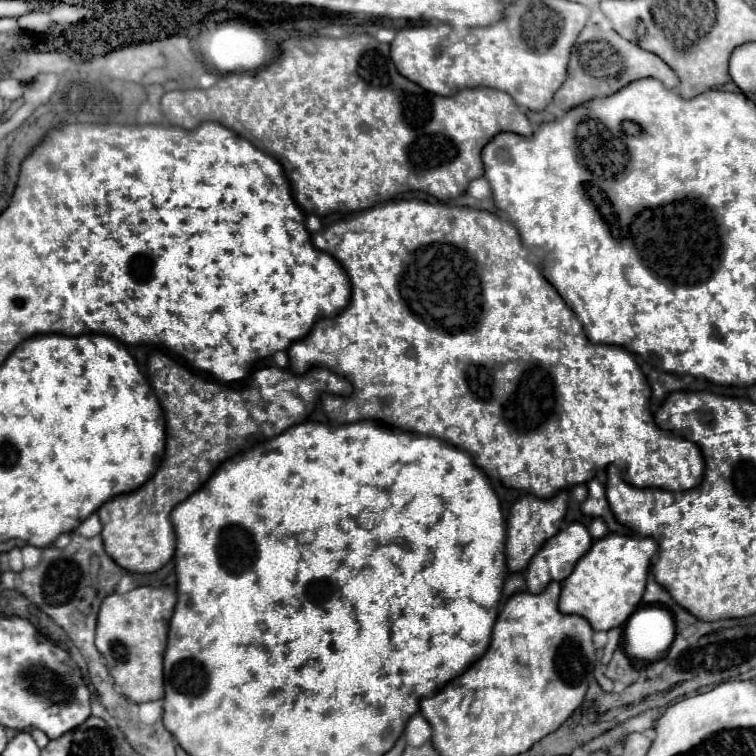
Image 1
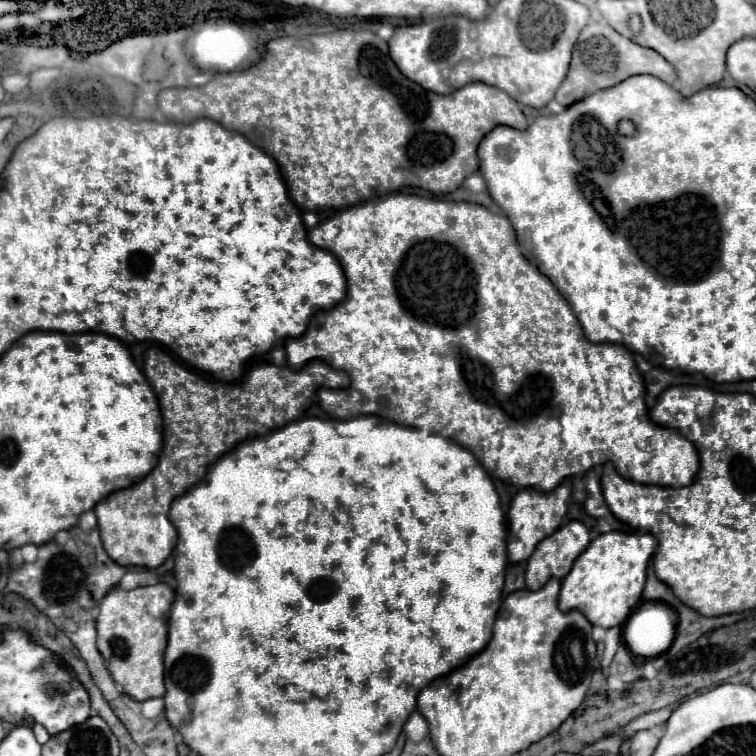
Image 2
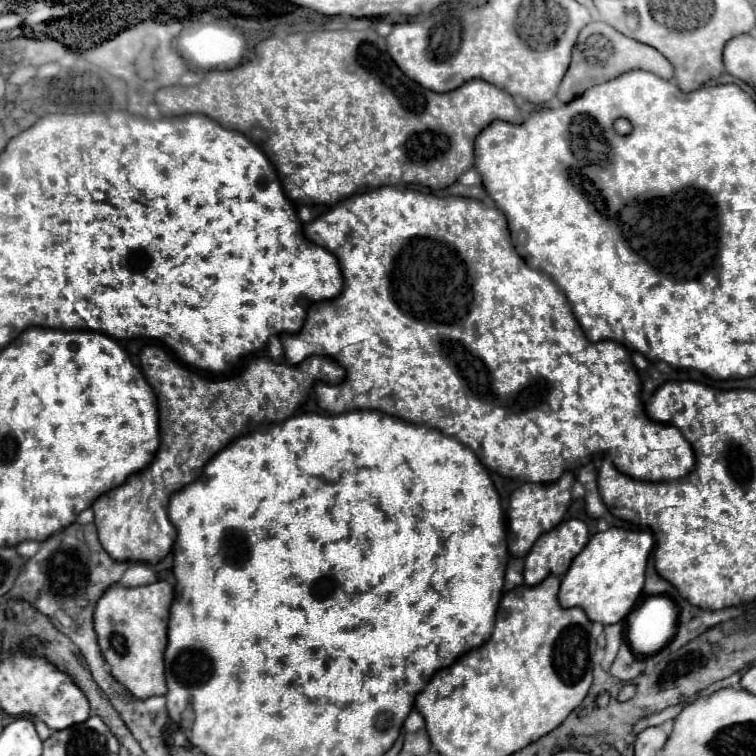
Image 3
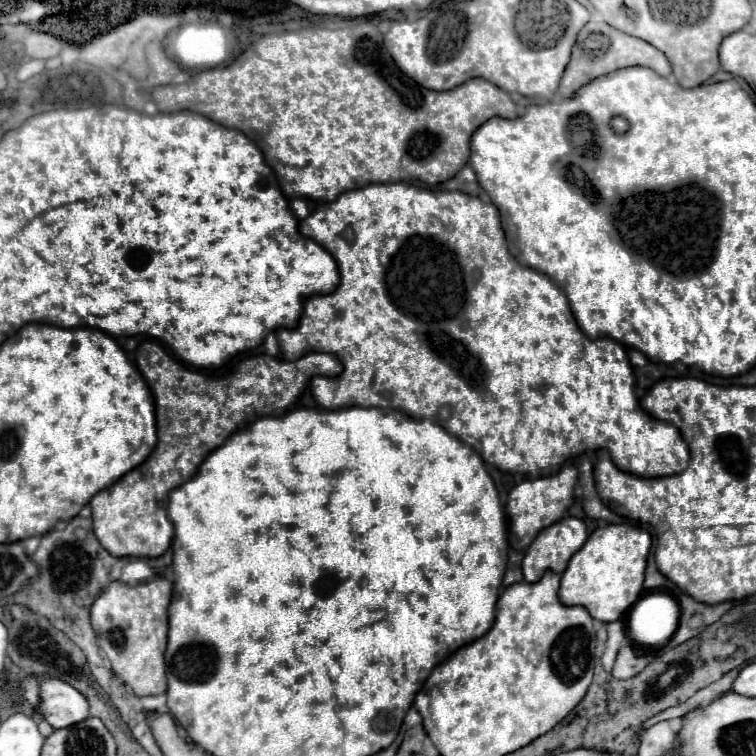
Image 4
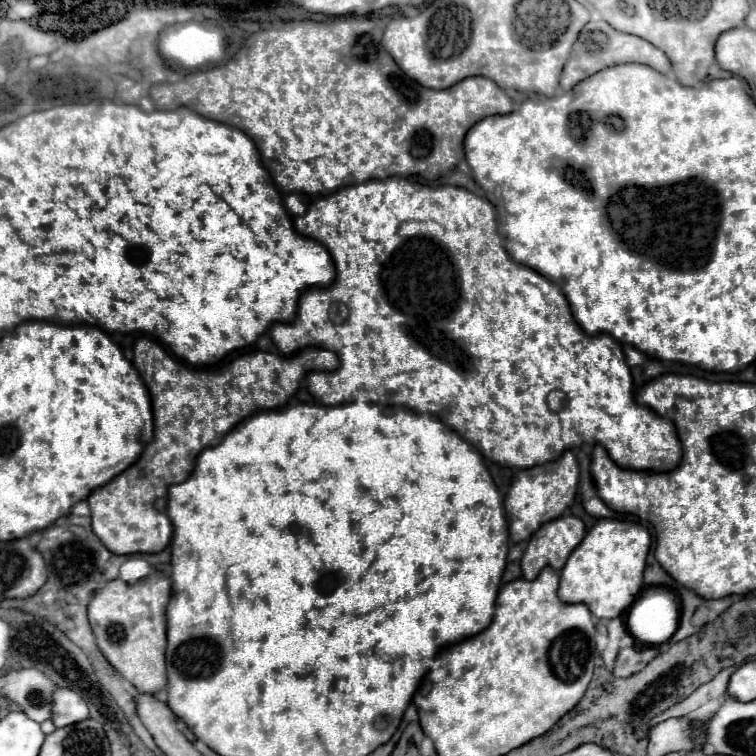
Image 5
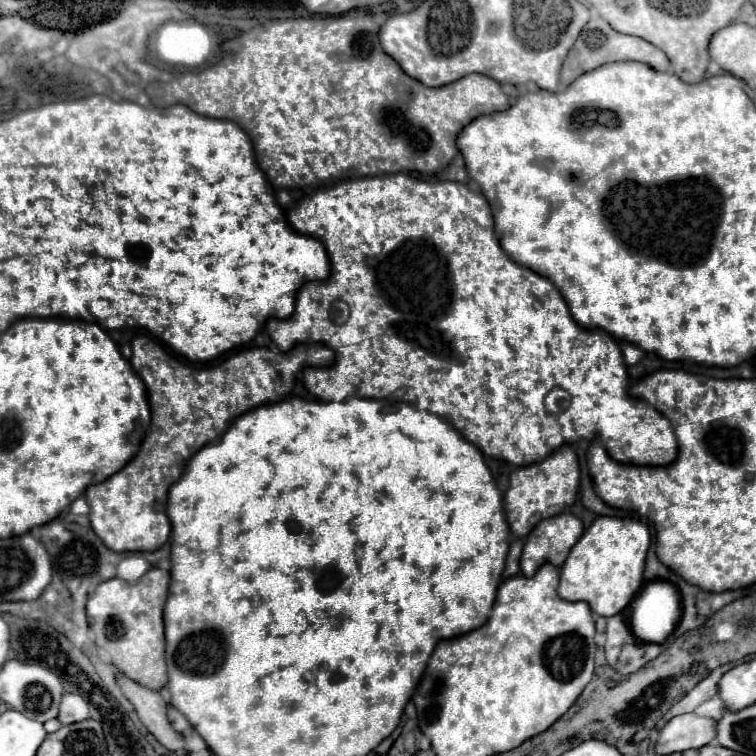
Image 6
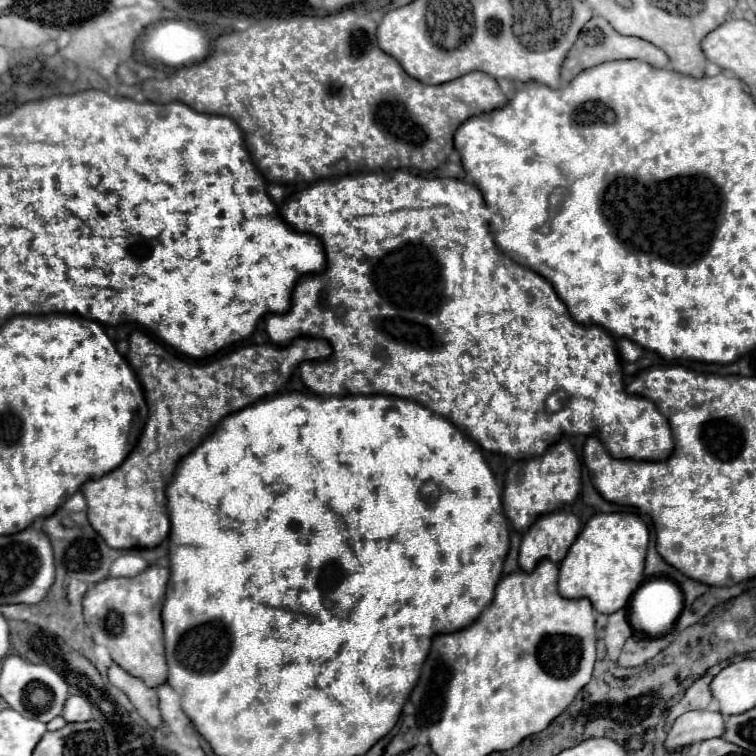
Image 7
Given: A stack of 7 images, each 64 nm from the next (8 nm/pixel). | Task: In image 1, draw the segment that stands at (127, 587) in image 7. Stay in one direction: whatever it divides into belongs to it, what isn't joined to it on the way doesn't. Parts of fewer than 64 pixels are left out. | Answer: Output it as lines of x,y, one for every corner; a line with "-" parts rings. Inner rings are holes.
138,586
126,594
112,592
104,598
98,624
96,624
96,648
104,656
106,666
120,692
132,702
150,702
164,696
162,656
166,650
168,620
176,606
176,592
168,586

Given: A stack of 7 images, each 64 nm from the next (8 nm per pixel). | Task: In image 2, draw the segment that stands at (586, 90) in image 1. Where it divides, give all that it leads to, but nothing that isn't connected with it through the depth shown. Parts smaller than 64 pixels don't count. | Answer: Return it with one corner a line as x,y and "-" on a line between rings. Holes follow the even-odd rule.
592,22
580,32
580,38
578,38
574,52
572,52
570,70
568,70
562,86
556,92
556,100
566,108
566,106
574,104
576,100
582,100
584,96
588,96
600,88
608,88
612,84
618,84
620,80
634,76
634,74
652,74
652,76
664,80
666,84
676,82
676,72
674,72
672,64
666,62
658,52
624,38
622,34
618,34
610,26
604,26
600,22

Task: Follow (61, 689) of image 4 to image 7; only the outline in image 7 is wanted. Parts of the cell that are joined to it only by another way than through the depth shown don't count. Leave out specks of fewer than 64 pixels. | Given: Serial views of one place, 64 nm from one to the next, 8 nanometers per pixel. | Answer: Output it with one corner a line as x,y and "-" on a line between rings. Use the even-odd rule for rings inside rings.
72,696
66,700
62,716
66,722
86,722
92,718
92,704
84,696

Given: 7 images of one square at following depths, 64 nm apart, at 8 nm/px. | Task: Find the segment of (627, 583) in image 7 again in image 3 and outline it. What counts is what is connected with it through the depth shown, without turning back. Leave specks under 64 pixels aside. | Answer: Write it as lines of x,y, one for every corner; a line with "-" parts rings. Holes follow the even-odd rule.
608,528
604,532
596,532
562,576
558,592
562,608
580,606
592,622
600,622
604,626
624,620
642,594
646,562
652,546
654,538
648,530

